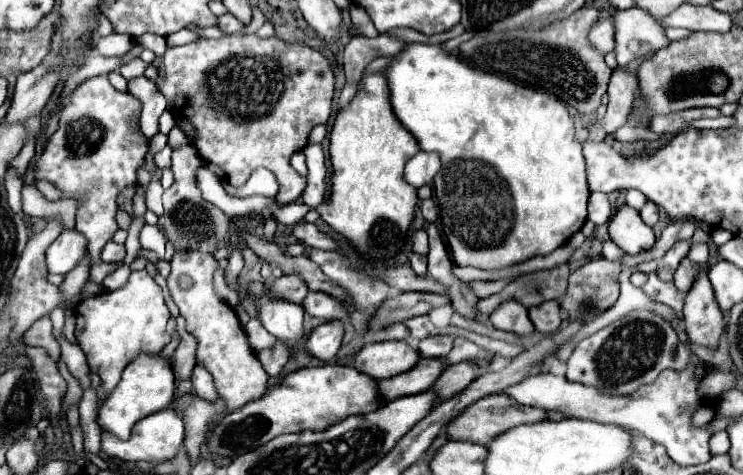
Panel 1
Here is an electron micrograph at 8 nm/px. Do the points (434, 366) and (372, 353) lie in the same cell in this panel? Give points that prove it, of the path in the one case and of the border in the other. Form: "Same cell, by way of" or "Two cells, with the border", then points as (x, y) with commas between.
Two cells, with the border (379, 381), (394, 378), (399, 374), (408, 372), (421, 361), (422, 357)

